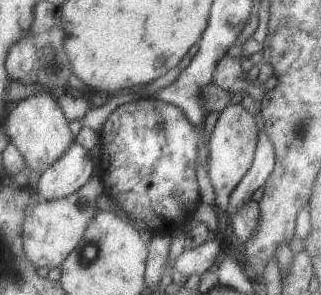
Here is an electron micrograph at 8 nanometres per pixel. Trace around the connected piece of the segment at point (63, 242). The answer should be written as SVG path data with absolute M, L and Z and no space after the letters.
M92 177L78 191L59 200L41 201L29 209L23 225L23 246L27 258L38 267L60 268L83 238L90 220L98 211L96 199L105 192L100 179Z

